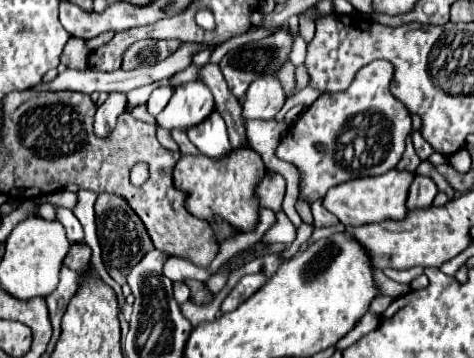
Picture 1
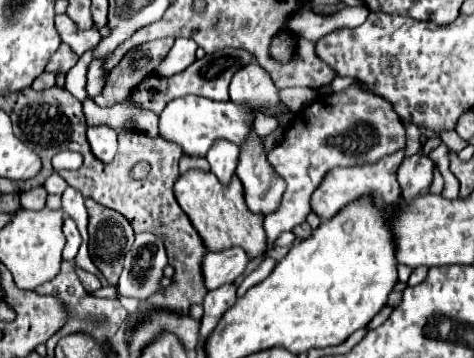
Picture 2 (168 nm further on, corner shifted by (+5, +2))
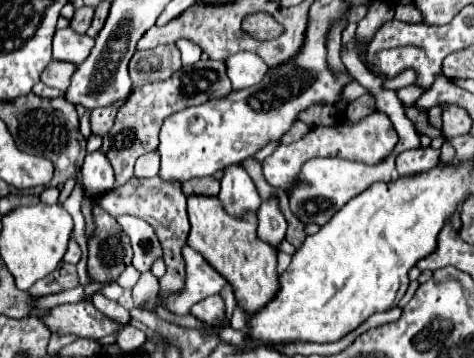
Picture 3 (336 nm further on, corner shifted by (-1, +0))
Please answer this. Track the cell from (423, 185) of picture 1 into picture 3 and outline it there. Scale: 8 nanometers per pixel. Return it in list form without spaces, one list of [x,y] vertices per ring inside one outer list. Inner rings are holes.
[[[428,147],[428,149],[412,149],[412,151],[404,151],[398,155],[396,159],[396,169],[400,177],[410,177],[410,175],[418,175],[418,173],[426,173],[430,169],[434,169],[438,165],[438,157],[440,151]]]

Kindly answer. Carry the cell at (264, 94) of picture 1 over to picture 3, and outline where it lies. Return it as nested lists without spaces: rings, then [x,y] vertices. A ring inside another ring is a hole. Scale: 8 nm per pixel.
[[[236,53],[226,59],[228,77],[234,89],[248,89],[250,85],[258,85],[262,77],[268,73],[268,65],[256,53]]]

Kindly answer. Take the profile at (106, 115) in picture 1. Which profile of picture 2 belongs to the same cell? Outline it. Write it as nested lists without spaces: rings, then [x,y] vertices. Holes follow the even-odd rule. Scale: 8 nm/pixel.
[[[100,125],[100,127],[90,127],[86,135],[88,135],[88,145],[94,157],[102,163],[110,163],[118,149],[118,141],[116,141],[118,133],[106,125]]]

